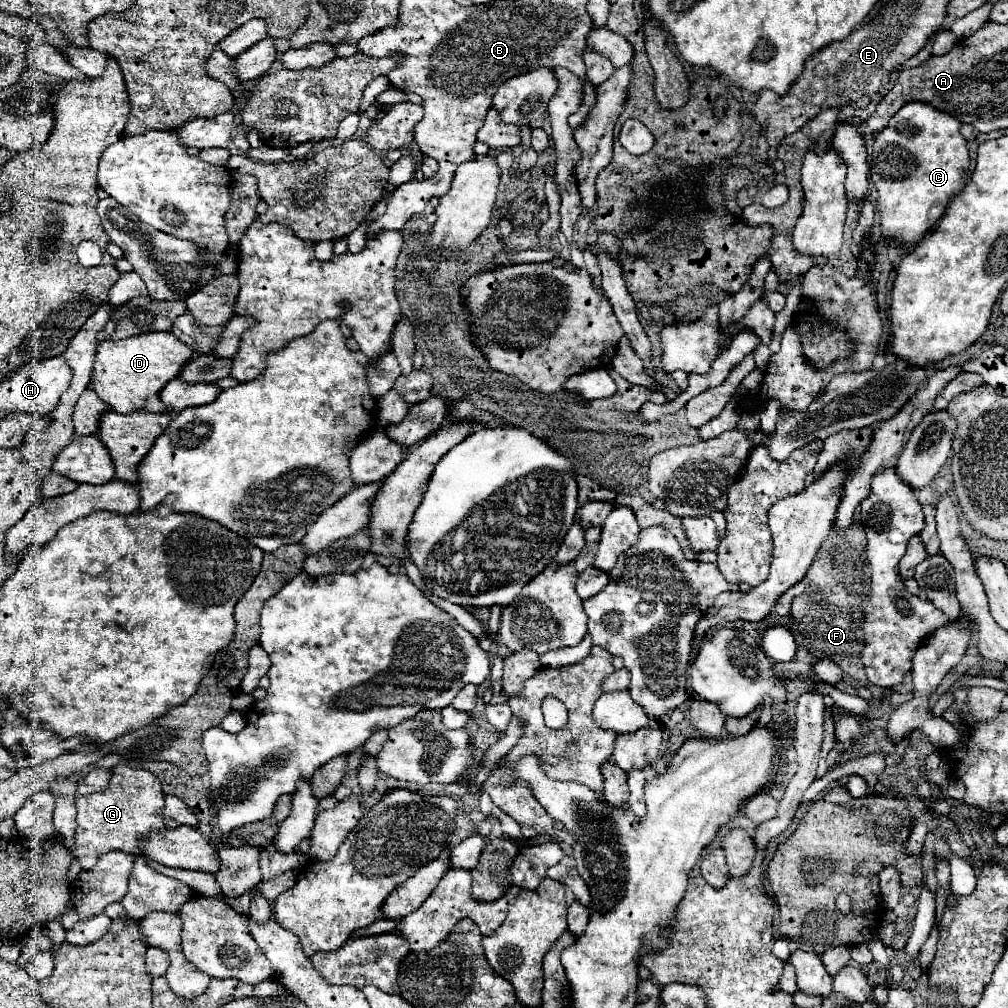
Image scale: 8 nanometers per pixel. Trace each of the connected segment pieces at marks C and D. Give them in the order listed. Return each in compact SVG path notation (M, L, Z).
M906 103L902 111L898 111L888 127L876 135L872 147L872 183L878 191L878 211L880 211L880 235L888 243L898 239L904 247L920 241L942 217L946 205L952 197L956 197L968 183L970 155L966 141L960 133L960 123L946 113L938 113L934 107L926 103Z
M172 331L144 333L120 341L104 339L102 343L98 343L96 349L90 387L116 413L132 413L132 411L162 413L168 409L158 399L160 389L180 373L180 367L188 363L192 355L194 351L188 345L184 345Z

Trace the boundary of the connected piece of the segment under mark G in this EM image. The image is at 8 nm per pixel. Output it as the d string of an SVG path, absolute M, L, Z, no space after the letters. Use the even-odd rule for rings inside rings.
M116 765L112 769L110 785L104 793L82 795L76 799L78 807L78 831L76 831L76 851L82 869L94 867L100 855L118 849L132 855L140 855L138 839L150 831L160 831L164 827L164 793L160 779L144 769L132 769L126 765Z

